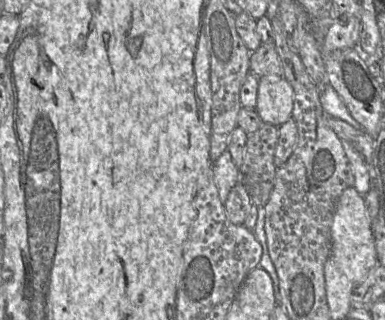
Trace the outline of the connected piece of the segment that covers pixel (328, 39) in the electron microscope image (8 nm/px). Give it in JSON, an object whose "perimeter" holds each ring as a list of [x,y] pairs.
{"perimeter":[[[356,16],[334,19],[323,41],[325,52],[354,48],[359,42],[360,19]]]}

